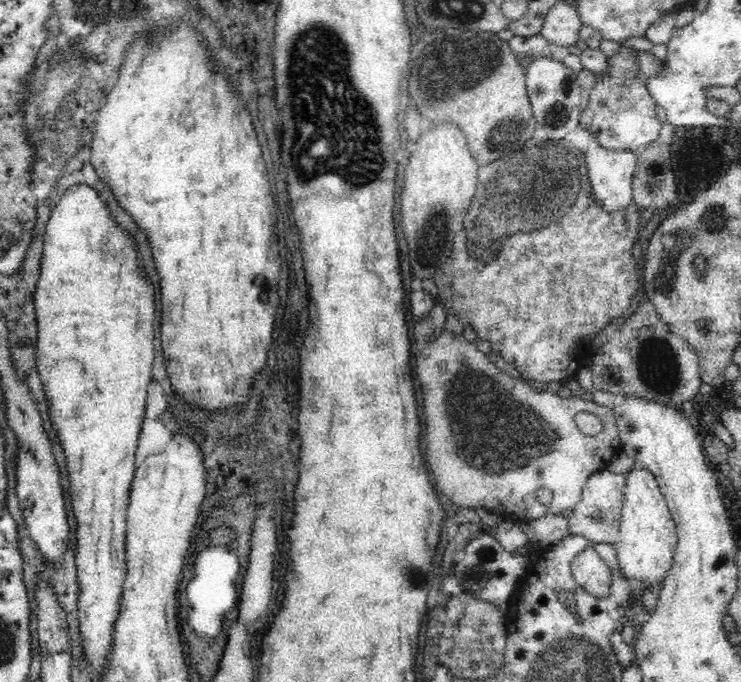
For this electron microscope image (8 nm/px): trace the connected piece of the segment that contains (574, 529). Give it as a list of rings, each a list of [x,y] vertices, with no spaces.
[[[607,468],[596,471],[584,484],[581,500],[569,516],[569,534],[586,537],[591,543],[616,544],[620,540],[621,511],[626,473],[612,474]]]

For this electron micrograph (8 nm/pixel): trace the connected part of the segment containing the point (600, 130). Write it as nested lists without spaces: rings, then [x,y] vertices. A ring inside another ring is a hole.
[[[620,46],[610,58],[606,58],[609,68],[596,75],[596,83],[588,92],[586,109],[580,112],[580,124],[588,131],[594,132],[596,139],[603,148],[613,150],[630,150],[639,155],[658,138],[663,125],[656,117],[655,102],[643,86],[646,77],[640,75],[635,48]]]

